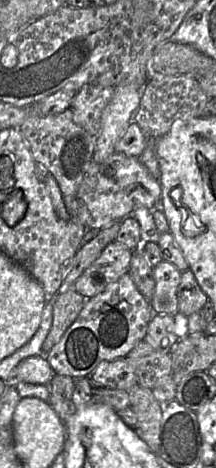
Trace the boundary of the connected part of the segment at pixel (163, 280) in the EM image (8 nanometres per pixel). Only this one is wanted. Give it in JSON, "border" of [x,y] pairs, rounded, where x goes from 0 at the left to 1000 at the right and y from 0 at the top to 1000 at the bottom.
{"border":[[[759,556],[708,571],[718,618],[690,650],[713,671],[824,669],[819,622],[838,585],[824,573]]]}

